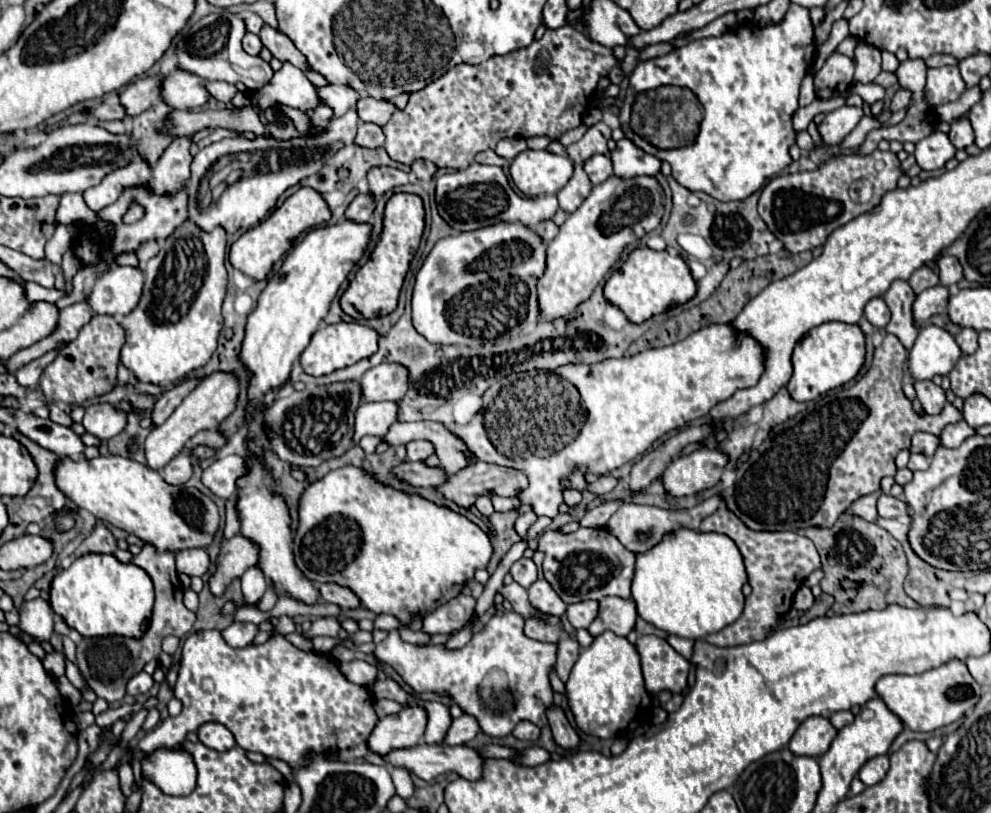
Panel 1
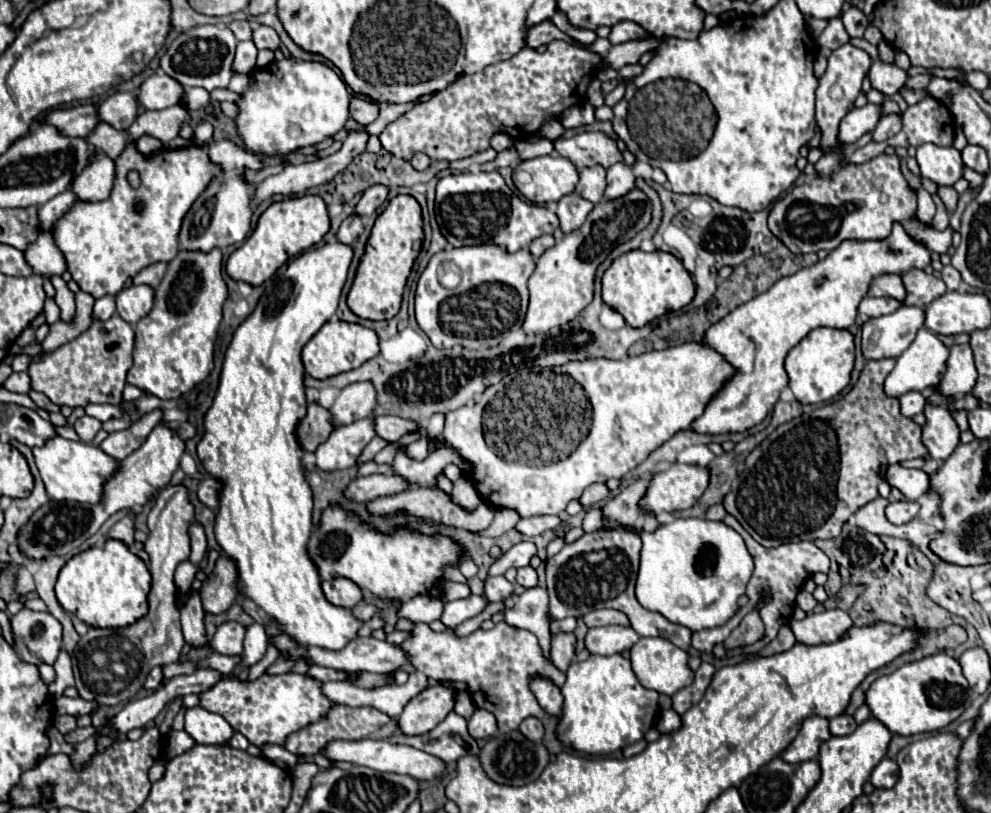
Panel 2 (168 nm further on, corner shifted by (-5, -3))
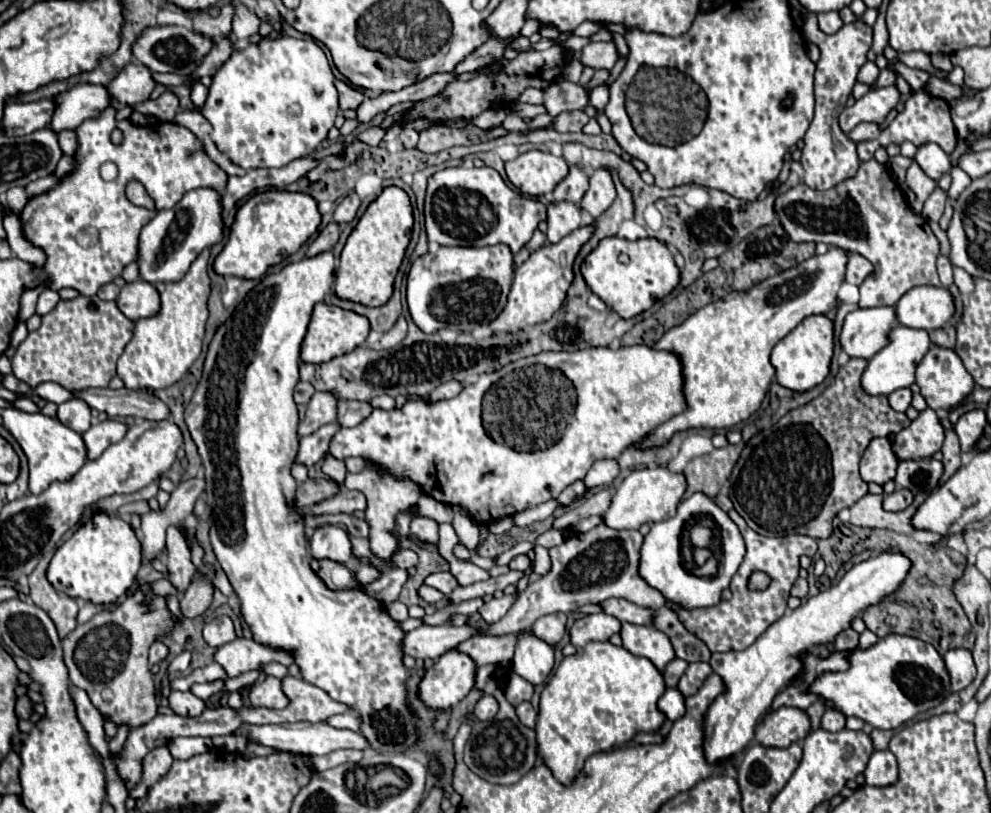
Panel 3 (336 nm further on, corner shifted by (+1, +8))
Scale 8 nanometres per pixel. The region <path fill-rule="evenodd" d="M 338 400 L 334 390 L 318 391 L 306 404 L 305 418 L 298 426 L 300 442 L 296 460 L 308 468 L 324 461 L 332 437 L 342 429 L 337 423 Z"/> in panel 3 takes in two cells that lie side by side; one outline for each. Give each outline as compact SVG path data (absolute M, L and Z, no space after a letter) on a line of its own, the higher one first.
M334 390L314 393L310 402L306 404L304 420L299 422L299 438L315 433L322 425L337 422L338 400L338 394Z
M329 423L312 433L300 438L296 460L308 468L321 464L329 452L332 437L342 429L340 423Z

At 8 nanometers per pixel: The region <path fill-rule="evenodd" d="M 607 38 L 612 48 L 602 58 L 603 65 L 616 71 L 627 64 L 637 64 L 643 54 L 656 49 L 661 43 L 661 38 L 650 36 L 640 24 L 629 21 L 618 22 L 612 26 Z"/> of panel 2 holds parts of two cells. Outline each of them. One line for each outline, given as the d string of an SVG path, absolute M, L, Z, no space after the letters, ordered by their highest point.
M622 21L612 26L610 35L607 38L609 38L612 45L615 45L635 40L643 40L643 38L649 36L649 32L647 32L645 28L642 28L640 24Z
M649 36L643 40L635 40L612 45L610 52L602 58L603 65L620 70L627 64L637 64L639 58L648 51L656 49L661 43L661 38Z

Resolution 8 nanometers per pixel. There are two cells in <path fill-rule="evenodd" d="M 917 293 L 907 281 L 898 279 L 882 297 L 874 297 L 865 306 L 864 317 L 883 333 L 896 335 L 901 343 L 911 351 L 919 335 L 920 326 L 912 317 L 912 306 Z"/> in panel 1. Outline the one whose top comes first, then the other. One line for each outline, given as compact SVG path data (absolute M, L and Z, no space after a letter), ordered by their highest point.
M898 279L884 293L883 300L891 311L889 324L882 329L883 333L896 335L901 343L911 351L915 340L919 335L920 326L912 317L912 306L916 301L917 293L911 289L907 281Z
M874 297L865 306L864 317L867 321L877 328L877 330L882 330L885 328L889 321L891 320L891 311L889 306L886 305L882 297Z

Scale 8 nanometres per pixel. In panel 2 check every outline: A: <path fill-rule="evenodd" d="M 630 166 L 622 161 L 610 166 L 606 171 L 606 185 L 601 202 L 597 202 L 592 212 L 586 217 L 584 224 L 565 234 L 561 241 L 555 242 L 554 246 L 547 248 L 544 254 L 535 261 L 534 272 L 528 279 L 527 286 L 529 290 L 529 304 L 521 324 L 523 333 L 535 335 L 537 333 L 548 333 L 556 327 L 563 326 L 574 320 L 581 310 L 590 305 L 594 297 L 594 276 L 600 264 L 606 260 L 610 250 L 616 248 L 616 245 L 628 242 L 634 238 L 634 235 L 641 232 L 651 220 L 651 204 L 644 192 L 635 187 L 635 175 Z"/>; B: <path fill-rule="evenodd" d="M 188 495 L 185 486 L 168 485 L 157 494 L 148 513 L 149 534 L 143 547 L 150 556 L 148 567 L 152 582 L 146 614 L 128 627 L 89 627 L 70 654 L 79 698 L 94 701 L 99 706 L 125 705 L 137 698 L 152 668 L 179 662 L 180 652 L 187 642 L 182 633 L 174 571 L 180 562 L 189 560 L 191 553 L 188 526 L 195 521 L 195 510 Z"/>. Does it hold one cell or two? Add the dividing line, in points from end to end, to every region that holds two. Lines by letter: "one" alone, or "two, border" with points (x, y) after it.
A: two, border (635, 187), (620, 197), (601, 201)
B: one

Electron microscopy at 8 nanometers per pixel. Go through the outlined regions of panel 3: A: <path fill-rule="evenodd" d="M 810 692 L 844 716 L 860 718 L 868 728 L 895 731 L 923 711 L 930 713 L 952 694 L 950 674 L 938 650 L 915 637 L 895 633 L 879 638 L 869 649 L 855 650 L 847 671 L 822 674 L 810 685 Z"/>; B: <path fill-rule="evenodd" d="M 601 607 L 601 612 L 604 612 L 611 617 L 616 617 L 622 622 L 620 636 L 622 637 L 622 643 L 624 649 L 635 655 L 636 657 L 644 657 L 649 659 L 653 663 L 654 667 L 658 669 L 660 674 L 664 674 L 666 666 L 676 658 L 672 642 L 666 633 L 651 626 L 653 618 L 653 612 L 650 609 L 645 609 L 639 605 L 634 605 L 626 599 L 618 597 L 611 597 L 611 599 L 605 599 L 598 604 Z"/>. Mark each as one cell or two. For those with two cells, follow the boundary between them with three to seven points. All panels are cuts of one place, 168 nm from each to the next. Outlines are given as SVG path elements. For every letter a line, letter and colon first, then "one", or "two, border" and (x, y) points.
A: one
B: two, border (622, 622), (636, 624), (650, 625)

